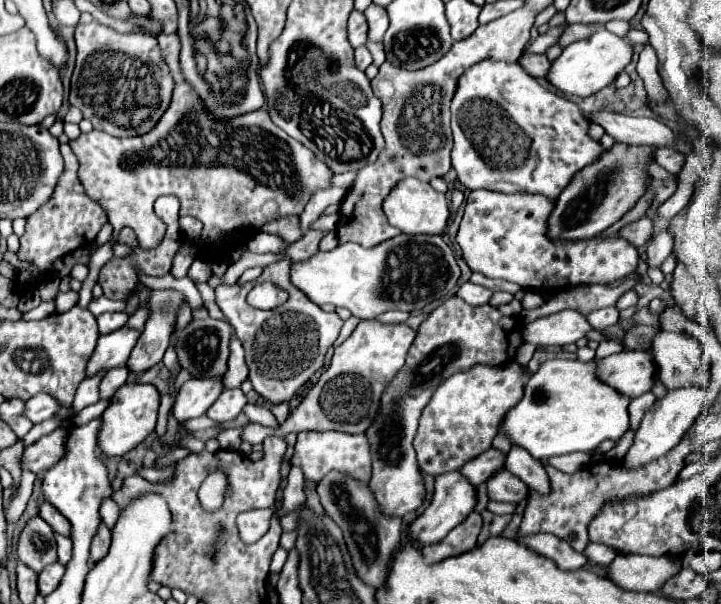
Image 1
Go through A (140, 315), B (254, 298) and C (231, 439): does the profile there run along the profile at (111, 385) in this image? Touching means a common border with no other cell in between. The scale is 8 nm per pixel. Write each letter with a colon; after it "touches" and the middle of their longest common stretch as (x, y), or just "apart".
A: apart
B: apart
C: apart

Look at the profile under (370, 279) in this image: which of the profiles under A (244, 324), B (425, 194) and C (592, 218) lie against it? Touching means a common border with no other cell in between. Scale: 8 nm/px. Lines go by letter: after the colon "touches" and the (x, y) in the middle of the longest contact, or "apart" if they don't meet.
A: touches (300, 289)
B: touches (421, 233)
C: apart

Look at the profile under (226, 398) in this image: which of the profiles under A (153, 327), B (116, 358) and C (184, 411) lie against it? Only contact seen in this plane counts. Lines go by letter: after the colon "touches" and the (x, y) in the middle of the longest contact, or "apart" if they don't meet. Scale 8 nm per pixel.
A: apart
B: apart
C: touches (214, 401)

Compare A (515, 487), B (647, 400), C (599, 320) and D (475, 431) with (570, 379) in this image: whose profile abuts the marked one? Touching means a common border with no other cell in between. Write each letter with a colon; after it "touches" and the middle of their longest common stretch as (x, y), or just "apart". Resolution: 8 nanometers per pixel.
A: apart
B: touches (628, 414)
C: apart
D: touches (514, 405)

